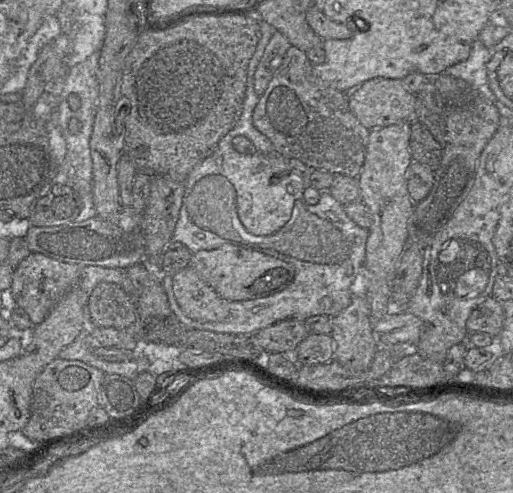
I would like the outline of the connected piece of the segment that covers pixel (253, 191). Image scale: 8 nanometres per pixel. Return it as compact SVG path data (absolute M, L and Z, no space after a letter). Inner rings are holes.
M259 19L259 29L260 38L247 67L247 90L240 119L236 126L220 140L214 153L197 164L186 178L182 205L172 240L185 245L192 254L201 250L214 250L223 245L234 245L257 252L265 248L273 249L280 254L278 259L294 266L295 276L288 287L274 295L246 301L230 301L230 313L223 322L198 322L184 314L173 293L173 277L163 274L161 285L166 293L171 311L181 324L197 330L250 335L283 320L305 321L307 318L317 315L334 317L351 303L354 296L351 286L365 262L368 229L360 227L351 220L344 211L344 205L338 202L329 191L319 191L318 203L307 204L303 196L304 180L290 171L288 165L290 158L278 152L267 154L274 149L272 142L253 125L252 113L259 101L259 96L254 90L254 74L274 32L273 27L261 19ZM239 135L247 137L254 144L257 152L251 155L237 152L232 145L232 140Z

